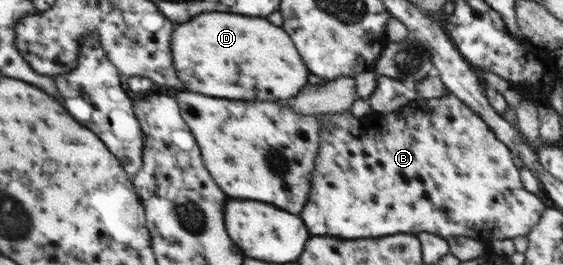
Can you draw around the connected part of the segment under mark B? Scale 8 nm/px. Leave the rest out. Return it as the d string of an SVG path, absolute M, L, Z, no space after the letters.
M452 92L444 94L437 98L416 99L411 103L402 106L398 111L381 114L372 112L368 117L356 117L351 111L343 111L335 114L324 114L325 124L319 131L320 150L318 150L315 169L314 169L314 195L310 195L310 207L302 211L300 217L306 219L306 227L314 235L330 235L334 238L342 239L366 239L366 238L384 238L385 236L408 233L418 235L429 233L438 237L468 237L479 240L484 245L489 243L511 239L530 233L530 230L541 221L541 215L544 213L544 207L540 199L526 191L520 183L518 167L512 163L512 153L508 145L501 139L498 139L496 132L482 119L481 115L472 111L458 96Z

